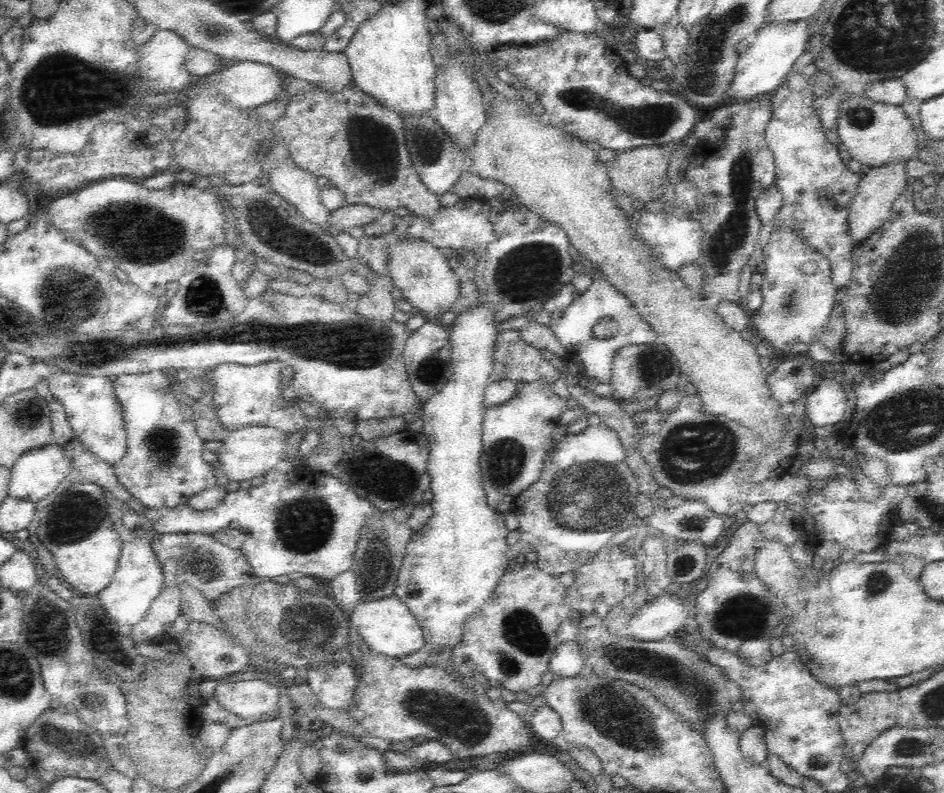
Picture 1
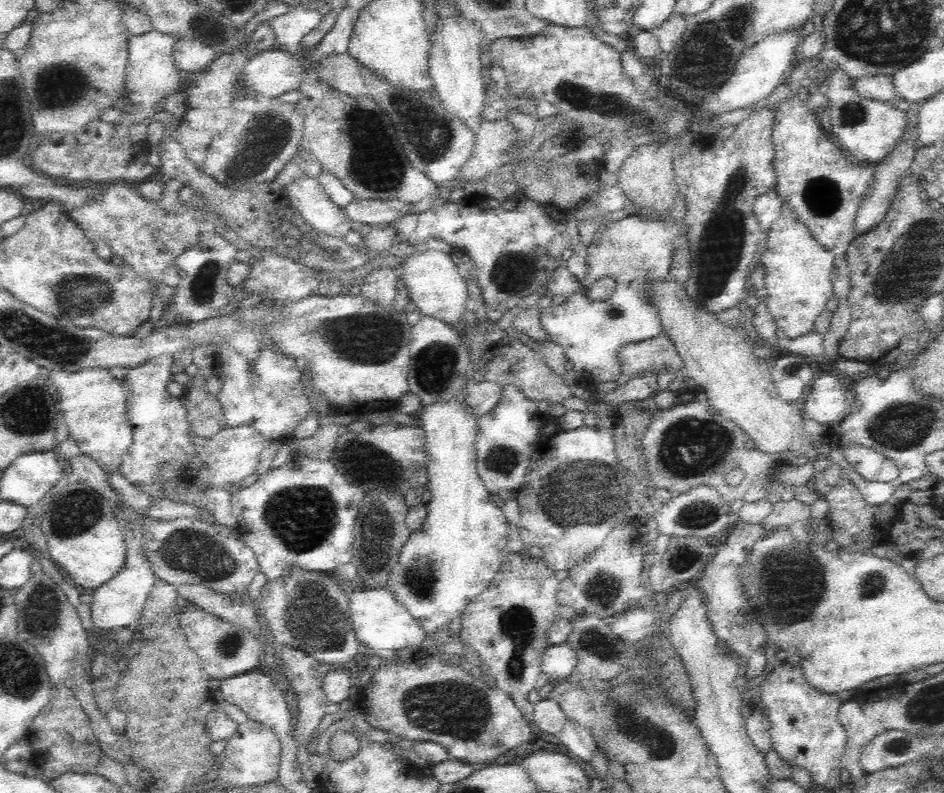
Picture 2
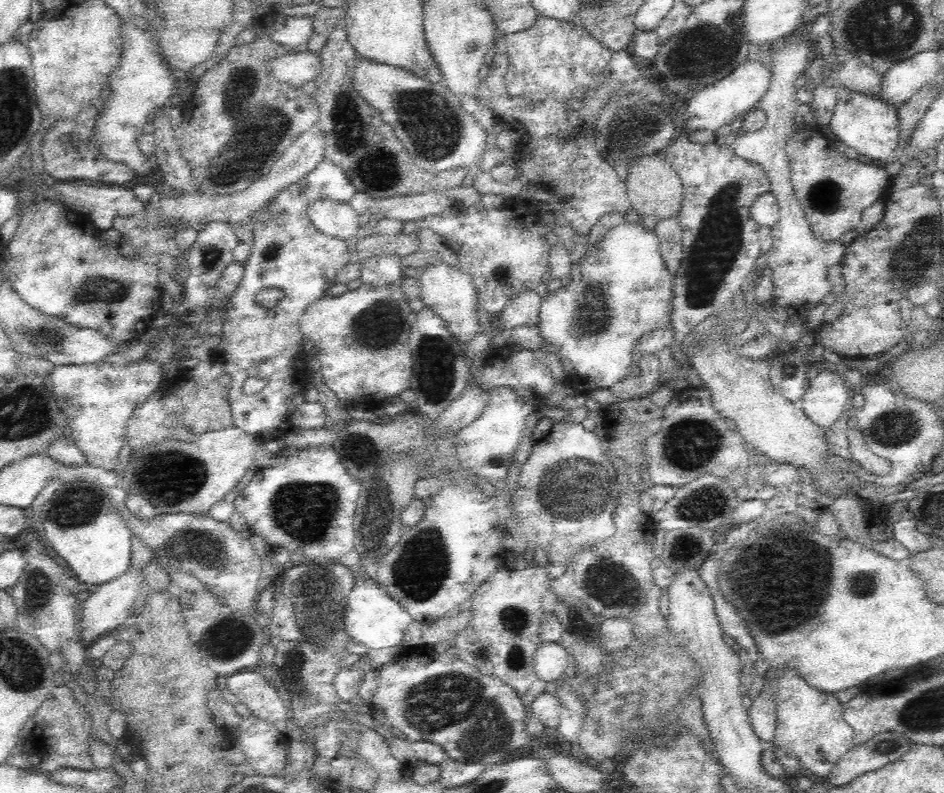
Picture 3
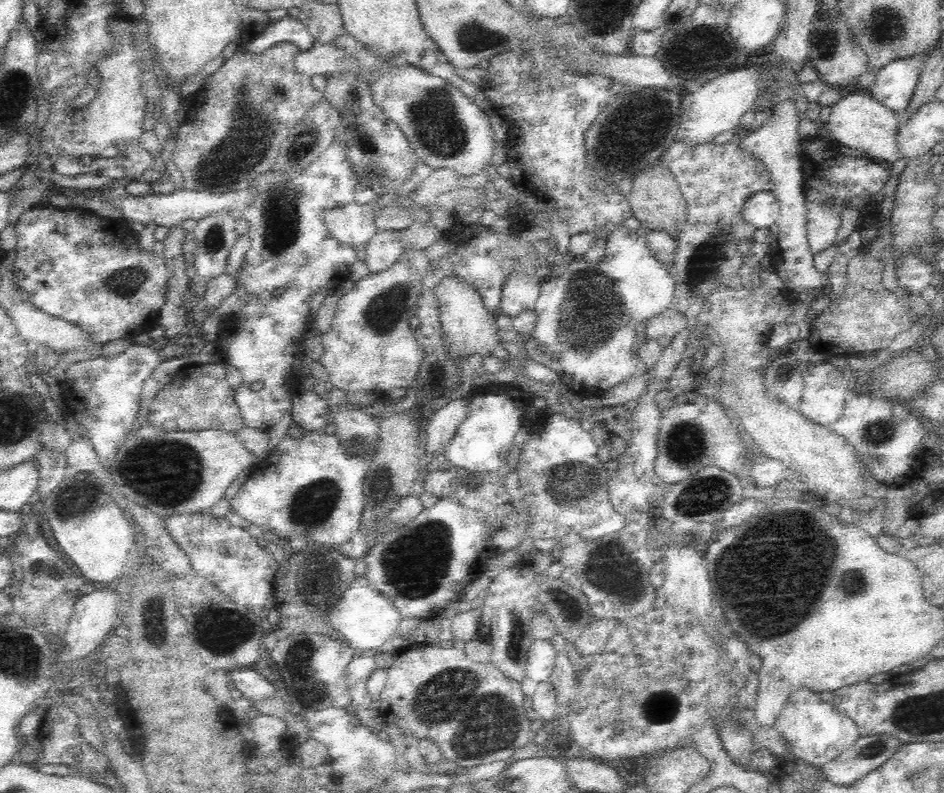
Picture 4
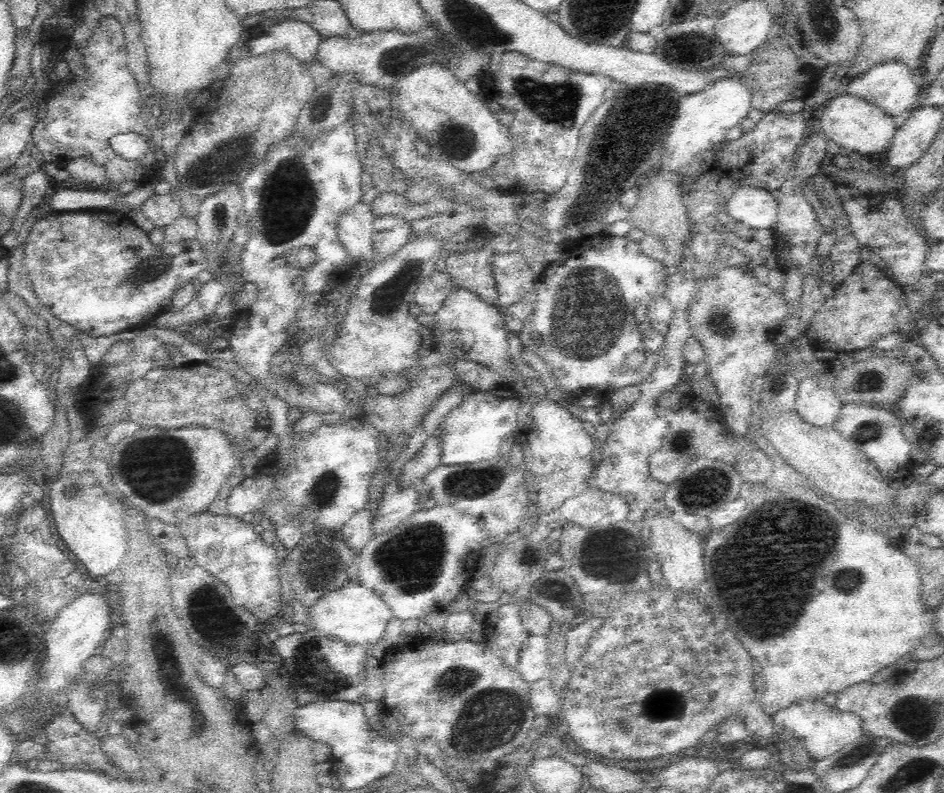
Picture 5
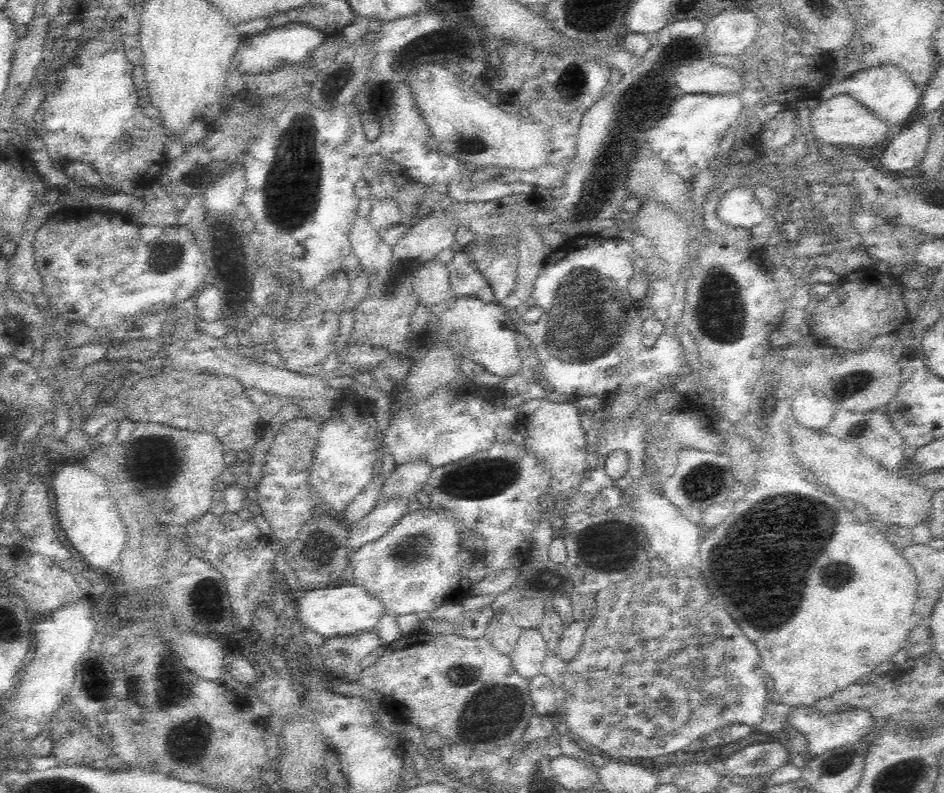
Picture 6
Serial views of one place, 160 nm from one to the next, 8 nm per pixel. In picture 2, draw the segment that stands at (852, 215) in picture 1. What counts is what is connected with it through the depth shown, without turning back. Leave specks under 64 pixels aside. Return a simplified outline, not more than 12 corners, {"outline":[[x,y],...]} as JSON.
{"outline":[[907,118],[894,148],[874,166],[855,236],[886,216],[900,177],[917,150],[917,125]]}

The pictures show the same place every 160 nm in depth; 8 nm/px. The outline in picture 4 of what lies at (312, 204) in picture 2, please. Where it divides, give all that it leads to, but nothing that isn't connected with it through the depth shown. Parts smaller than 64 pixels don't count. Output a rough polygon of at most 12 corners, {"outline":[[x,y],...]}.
{"outline":[[376,199],[327,210],[330,236],[354,251],[377,230]]}

